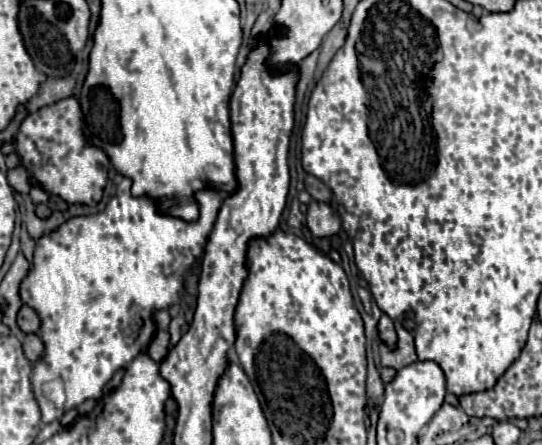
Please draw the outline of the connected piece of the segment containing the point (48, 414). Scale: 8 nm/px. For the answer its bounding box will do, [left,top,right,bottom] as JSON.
[37,396,61,424]

